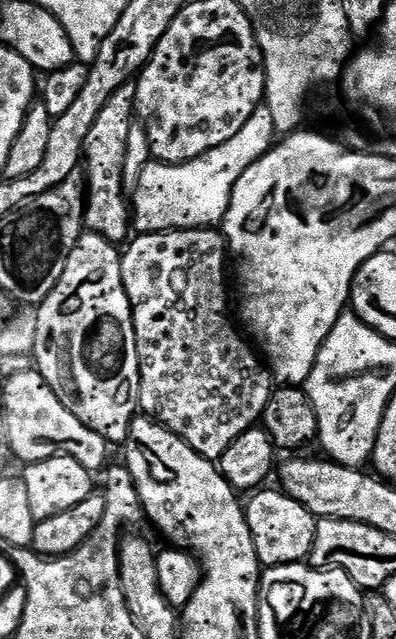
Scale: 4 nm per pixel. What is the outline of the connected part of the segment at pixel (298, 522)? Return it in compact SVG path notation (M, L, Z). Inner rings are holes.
M255 491L249 497L251 500L247 499L244 504L248 524L256 542L258 557L266 566L296 564L305 561L314 551L318 520L299 500L287 496L285 491L266 491Z

